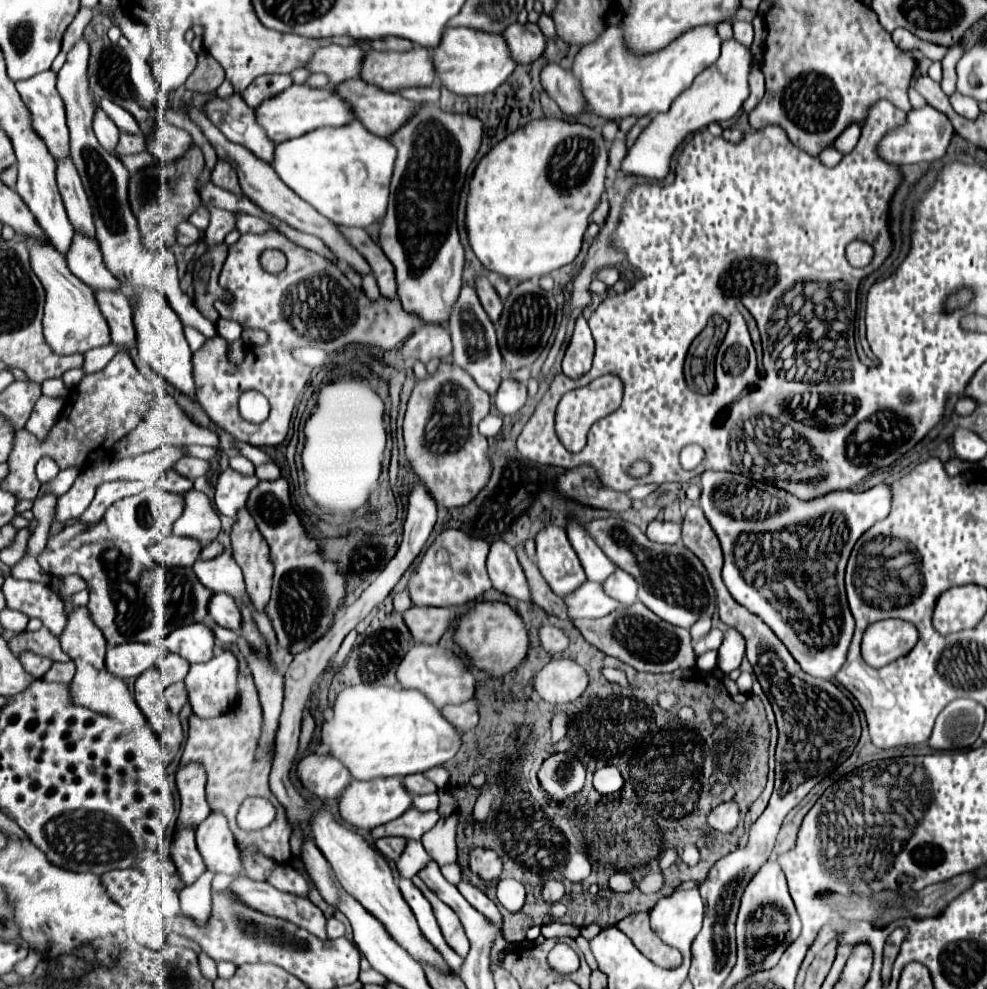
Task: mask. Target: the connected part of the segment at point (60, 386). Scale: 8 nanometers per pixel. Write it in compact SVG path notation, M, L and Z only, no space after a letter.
M47 379L47 383L43 383L43 393L49 395L49 397L65 397L67 395L67 389L65 389L65 383L63 379Z

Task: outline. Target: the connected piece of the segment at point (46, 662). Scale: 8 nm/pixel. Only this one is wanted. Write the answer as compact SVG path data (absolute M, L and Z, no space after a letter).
M21 653L19 661L21 661L23 669L35 679L41 679L53 665L53 659L47 659L47 657L41 657L35 653Z

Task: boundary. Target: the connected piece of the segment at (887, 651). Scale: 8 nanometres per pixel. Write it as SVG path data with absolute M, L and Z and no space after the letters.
M887 619L873 623L861 645L863 659L871 667L883 667L903 655L907 655L919 639L917 629L903 619Z

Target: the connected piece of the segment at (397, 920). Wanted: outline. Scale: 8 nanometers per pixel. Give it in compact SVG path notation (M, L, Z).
M329 811L315 813L315 817L311 819L311 833L313 833L317 847L323 851L325 859L331 863L331 869L333 869L337 881L341 883L341 887L345 891L349 891L349 895L353 899L357 899L367 911L371 911L371 915L375 915L375 919L379 919L379 923L383 923L383 927L387 927L387 933L413 959L419 959L419 963L425 963L425 965L435 965L439 971L451 971L451 967L445 963L445 959L433 951L433 945L419 931L419 925L415 923L415 915L411 915L411 909L407 907L399 887L395 885L393 871L387 865L383 855L379 855L373 847L369 847L361 835L339 825Z

